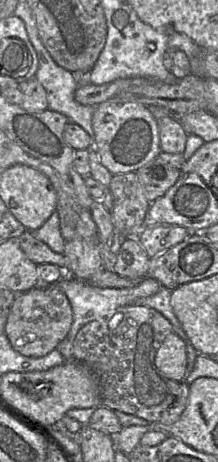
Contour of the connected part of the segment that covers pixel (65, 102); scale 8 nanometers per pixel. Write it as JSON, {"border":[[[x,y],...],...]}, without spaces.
{"border":[[[37,41],[37,44],[32,45],[38,56],[38,68],[34,78],[46,91],[48,109],[64,114],[70,121],[81,126],[89,134],[91,146],[94,147],[92,116],[95,107],[75,100],[75,91],[80,86],[73,73],[57,65],[42,42]]]}

